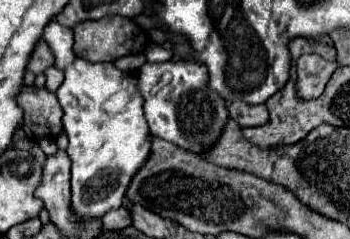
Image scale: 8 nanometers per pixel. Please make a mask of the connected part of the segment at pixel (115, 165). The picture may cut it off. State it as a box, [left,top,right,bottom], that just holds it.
[43,21,151,221]

